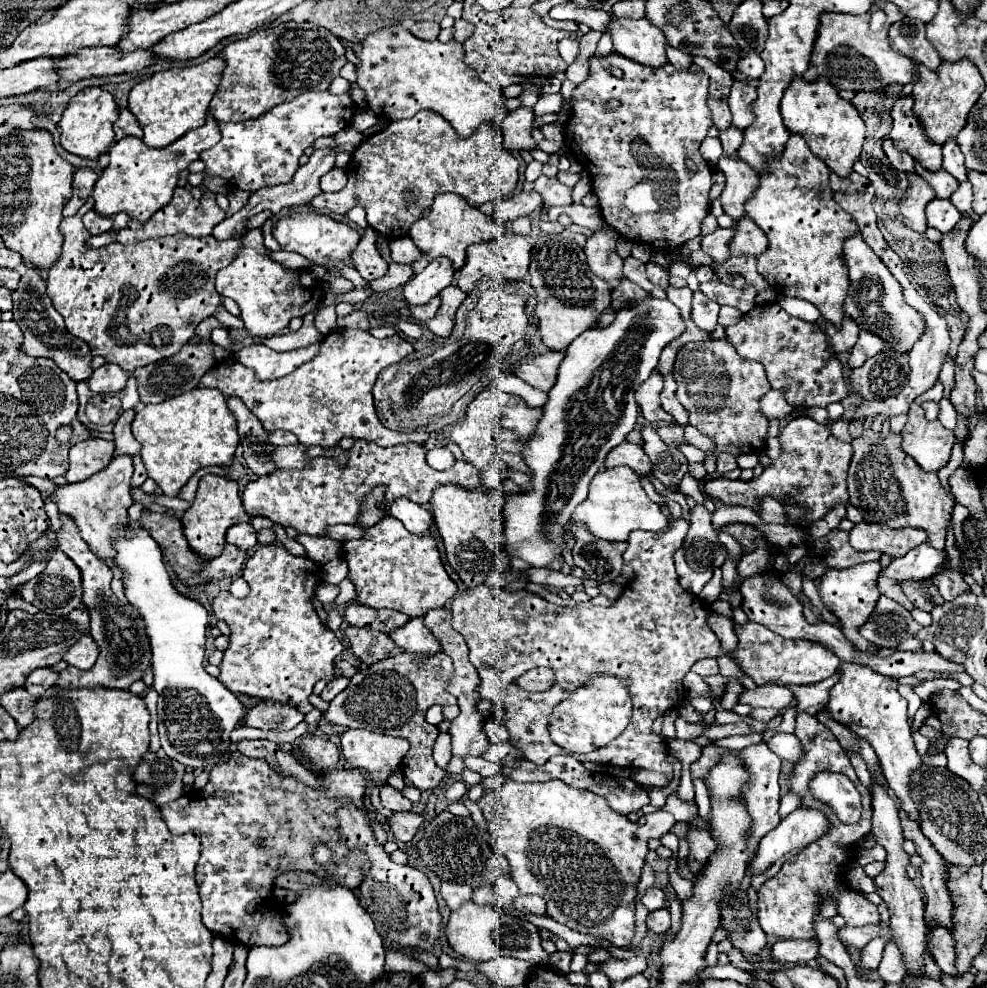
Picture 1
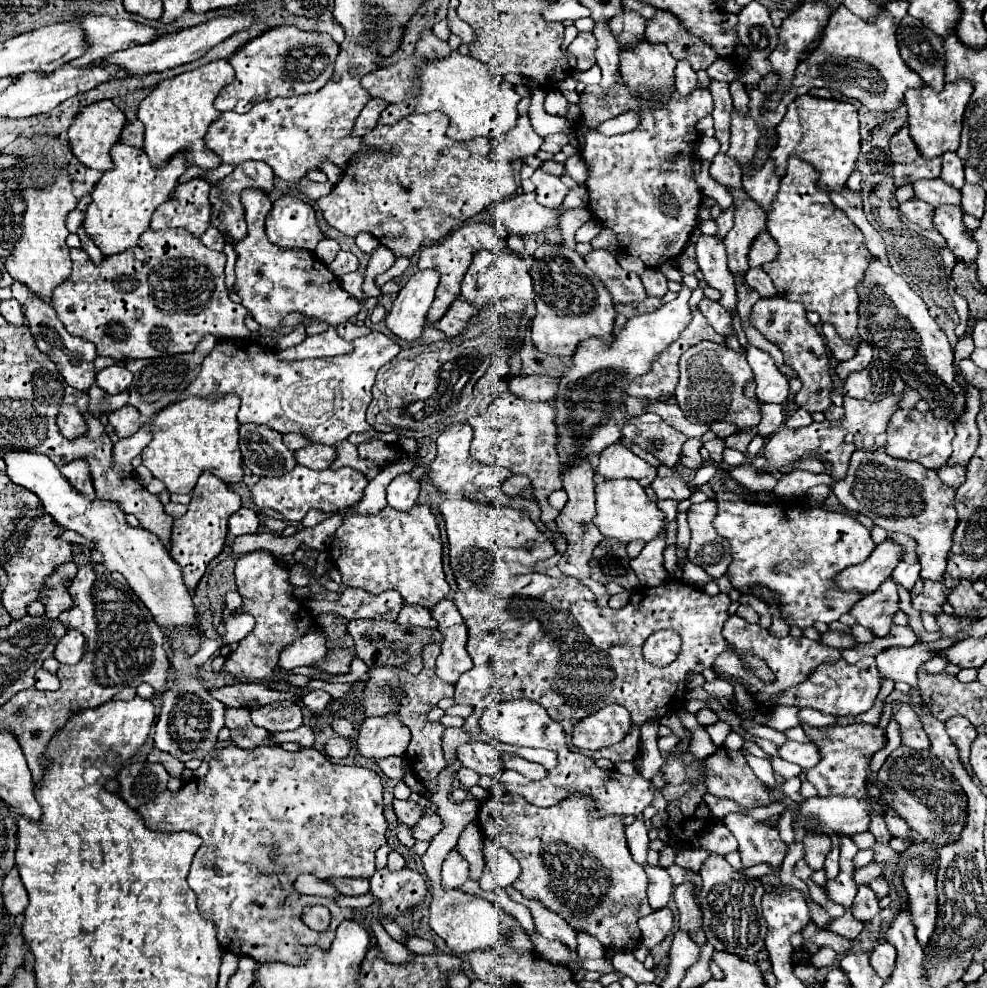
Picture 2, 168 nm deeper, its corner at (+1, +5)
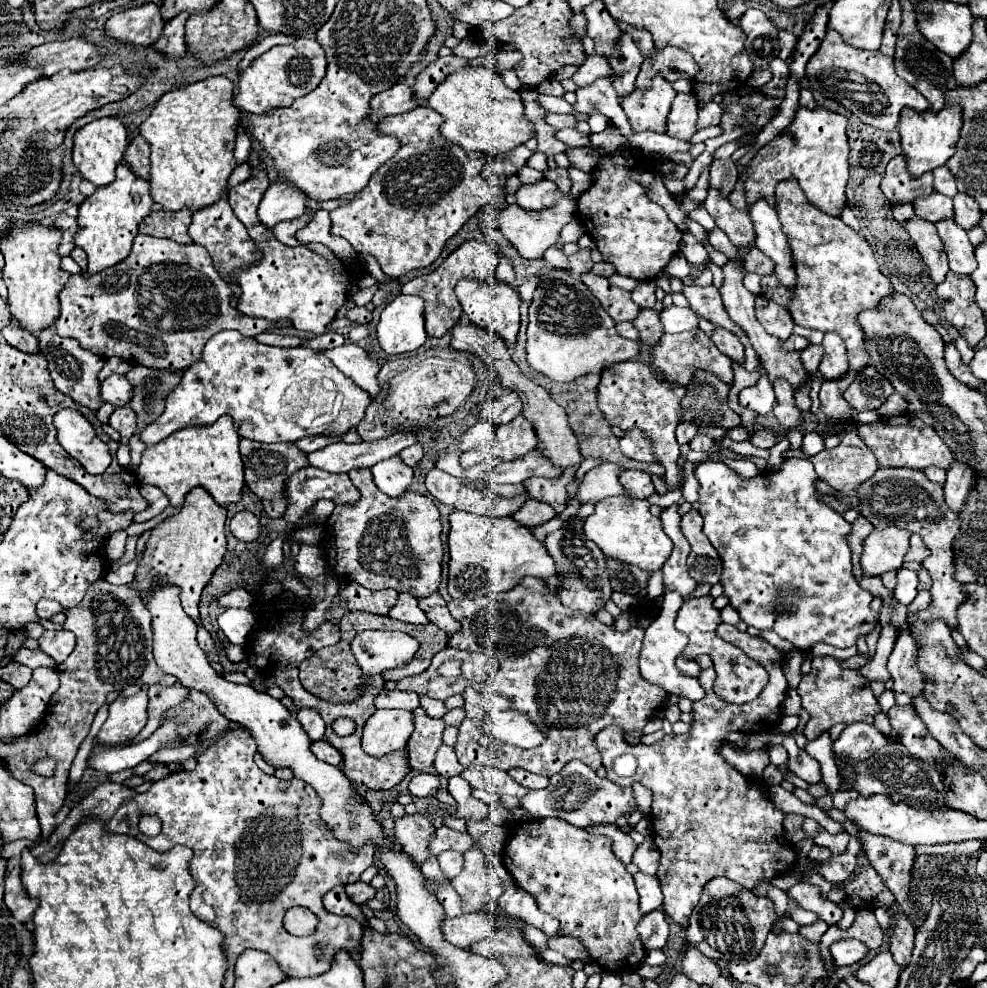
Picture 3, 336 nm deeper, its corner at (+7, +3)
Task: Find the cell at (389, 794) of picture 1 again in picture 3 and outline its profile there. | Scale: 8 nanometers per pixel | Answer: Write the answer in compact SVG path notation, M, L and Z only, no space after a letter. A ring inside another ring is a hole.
M408 814L394 820L394 836L402 844L402 850L420 864L430 856L428 840L434 834L434 826L424 814Z

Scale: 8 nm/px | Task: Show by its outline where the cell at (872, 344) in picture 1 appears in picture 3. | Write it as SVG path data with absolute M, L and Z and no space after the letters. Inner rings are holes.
M848 370L846 376L842 376L840 380L824 380L824 382L822 382L820 402L822 402L822 412L826 414L828 420L832 420L832 422L850 420L852 408L850 408L848 402L842 398L842 392L852 384L852 380L856 378L856 374L858 374L858 372Z

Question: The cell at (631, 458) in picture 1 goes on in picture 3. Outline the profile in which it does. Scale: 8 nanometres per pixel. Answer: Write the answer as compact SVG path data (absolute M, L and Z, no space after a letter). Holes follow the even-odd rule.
M622 470L620 472L620 484L626 488L626 494L632 498L648 498L654 492L654 486L650 482L650 474L642 470Z

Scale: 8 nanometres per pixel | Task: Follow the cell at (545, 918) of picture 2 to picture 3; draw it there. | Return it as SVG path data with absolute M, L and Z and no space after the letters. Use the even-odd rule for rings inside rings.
M556 936L556 938L548 938L548 948L560 952L562 956L570 958L570 960L578 960L582 954L582 944L576 938L570 936Z

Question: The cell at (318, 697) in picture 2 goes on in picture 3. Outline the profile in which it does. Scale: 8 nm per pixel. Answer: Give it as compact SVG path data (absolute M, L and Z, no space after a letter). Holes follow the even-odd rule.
M300 708L296 714L298 722L302 724L302 728L306 730L306 734L312 740L322 740L324 732L326 732L326 724L322 720L322 716L314 710L314 708Z

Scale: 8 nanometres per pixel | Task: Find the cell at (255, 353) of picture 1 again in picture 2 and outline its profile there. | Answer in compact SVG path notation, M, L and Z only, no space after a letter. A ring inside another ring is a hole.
M328 326L322 334L308 336L302 344L280 350L280 358L286 360L304 360L304 358L322 358L322 356L338 356L338 354L350 354L354 350L352 342L346 342L338 336L336 326Z

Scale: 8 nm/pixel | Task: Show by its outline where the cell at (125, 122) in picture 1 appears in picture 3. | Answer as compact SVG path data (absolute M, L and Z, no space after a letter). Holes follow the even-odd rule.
M136 136L128 144L126 154L124 154L124 160L128 162L128 166L132 166L134 172L138 172L138 176L142 176L142 178L148 180L148 168L150 168L148 156L150 156L148 142L142 136Z

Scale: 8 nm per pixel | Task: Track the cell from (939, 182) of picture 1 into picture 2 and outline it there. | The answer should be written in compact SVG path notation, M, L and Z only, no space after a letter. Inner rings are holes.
M940 178L936 180L922 180L914 184L914 192L918 200L928 202L932 208L944 206L944 204L954 204L960 206L960 192L954 190L952 186L946 186Z

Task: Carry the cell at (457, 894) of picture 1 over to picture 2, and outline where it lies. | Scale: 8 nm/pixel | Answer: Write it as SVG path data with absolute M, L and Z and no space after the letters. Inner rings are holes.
M450 852L442 862L442 886L458 888L468 880L468 862L460 856L460 852Z

